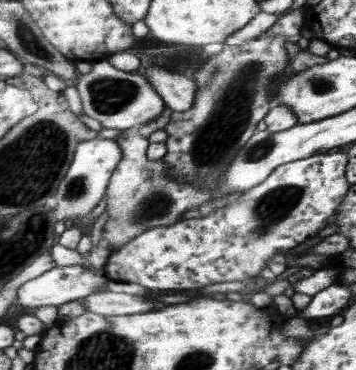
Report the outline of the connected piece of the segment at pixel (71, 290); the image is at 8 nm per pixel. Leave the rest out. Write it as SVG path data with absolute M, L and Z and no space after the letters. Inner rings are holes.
M66 265L66 267L54 267L52 270L40 275L40 277L24 283L16 293L16 304L23 308L37 308L44 305L62 305L64 303L86 298L94 294L94 290L107 286L108 279L103 269L89 267L85 269L82 265Z

